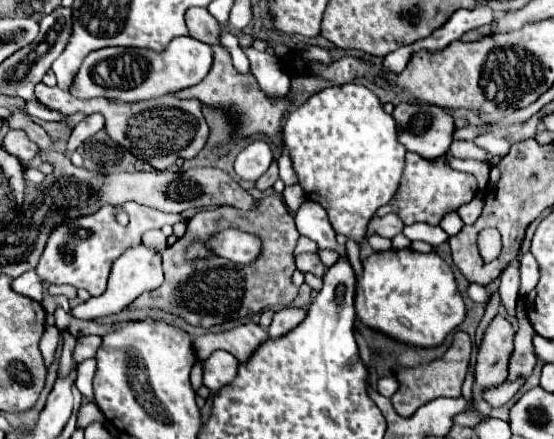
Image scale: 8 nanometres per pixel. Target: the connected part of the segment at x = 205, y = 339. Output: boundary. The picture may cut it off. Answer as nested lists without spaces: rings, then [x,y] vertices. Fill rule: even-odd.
[[[246,323],[246,325],[238,325],[234,329],[228,331],[220,331],[220,333],[204,333],[200,337],[194,339],[194,349],[200,361],[208,359],[208,355],[216,349],[224,349],[228,353],[232,353],[240,363],[248,361],[252,351],[264,341],[268,339],[268,333],[256,325],[256,323]]]

